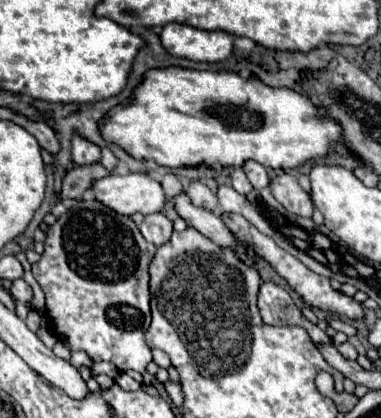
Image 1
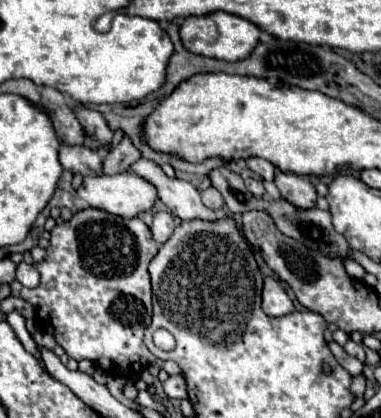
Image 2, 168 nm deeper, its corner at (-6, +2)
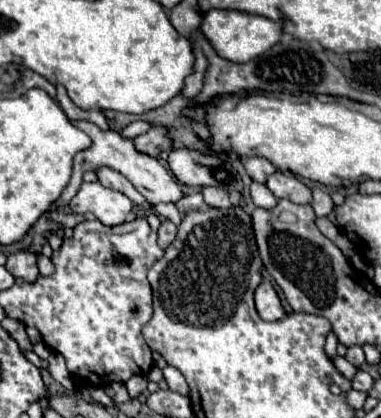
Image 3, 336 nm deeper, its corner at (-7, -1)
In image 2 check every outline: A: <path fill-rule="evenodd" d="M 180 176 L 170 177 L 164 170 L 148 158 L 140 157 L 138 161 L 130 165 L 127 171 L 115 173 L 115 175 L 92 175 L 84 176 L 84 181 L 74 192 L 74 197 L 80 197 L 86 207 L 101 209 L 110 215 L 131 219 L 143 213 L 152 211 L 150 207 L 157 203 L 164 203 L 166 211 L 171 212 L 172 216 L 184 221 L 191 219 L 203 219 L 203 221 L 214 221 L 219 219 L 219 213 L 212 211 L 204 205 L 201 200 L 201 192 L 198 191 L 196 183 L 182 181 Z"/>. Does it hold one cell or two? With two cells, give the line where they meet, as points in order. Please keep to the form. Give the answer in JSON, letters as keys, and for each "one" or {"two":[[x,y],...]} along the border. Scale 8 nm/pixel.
{"A":{"two":[[127,171],[131,171],[144,178],[155,189],[158,202]]}}

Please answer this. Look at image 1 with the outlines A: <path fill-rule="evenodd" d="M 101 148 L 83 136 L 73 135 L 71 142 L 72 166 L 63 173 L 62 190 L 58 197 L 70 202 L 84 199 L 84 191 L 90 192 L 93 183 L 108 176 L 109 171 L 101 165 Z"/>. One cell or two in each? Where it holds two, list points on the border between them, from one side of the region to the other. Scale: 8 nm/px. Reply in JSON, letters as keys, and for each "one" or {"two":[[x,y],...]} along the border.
{"A":{"two":[[99,162],[80,166],[72,165]]}}

